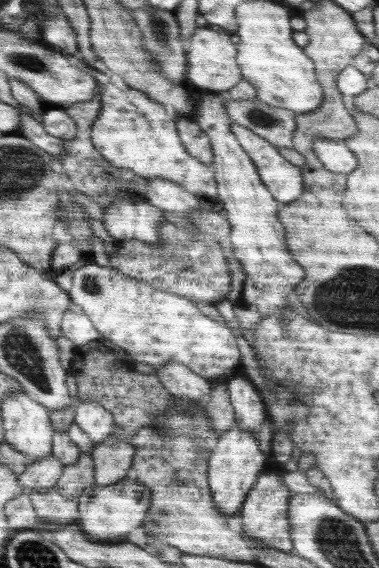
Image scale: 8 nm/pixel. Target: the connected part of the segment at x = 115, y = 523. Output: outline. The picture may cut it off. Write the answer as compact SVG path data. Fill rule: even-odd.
M122 478L110 486L88 486L77 498L79 500L78 523L92 542L110 542L110 544L126 541L126 536L143 526L143 522L150 508L151 490L142 486L136 480Z

